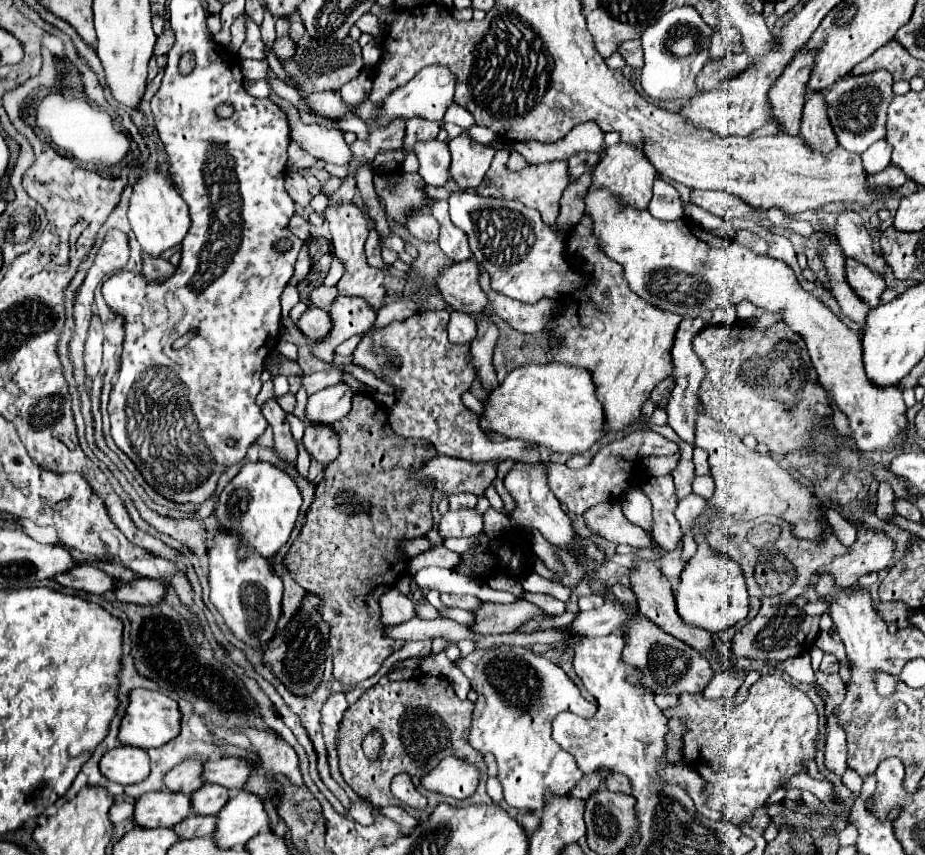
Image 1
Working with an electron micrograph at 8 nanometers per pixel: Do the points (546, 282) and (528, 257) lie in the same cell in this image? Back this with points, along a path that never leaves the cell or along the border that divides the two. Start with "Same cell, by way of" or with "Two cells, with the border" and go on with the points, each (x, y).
Same cell, by way of (534, 271)

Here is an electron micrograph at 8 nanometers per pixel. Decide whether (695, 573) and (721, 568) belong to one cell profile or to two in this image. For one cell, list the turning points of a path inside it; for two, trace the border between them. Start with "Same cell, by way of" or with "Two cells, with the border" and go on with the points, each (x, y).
Same cell, by way of (708, 570)

